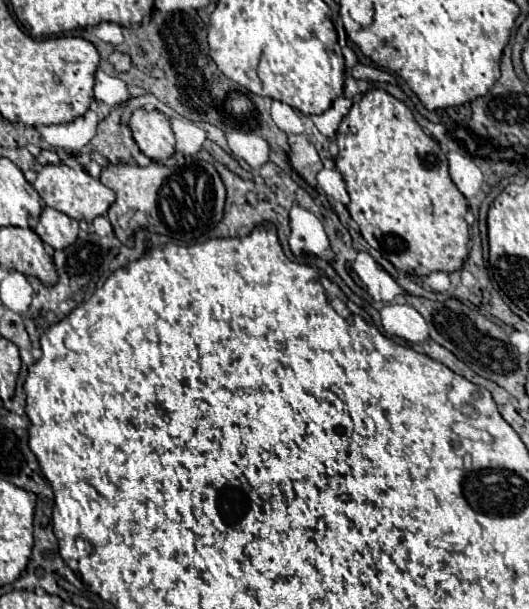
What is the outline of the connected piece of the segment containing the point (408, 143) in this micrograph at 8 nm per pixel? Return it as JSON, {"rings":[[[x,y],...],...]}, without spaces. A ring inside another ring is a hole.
{"rings":[[[370,89],[354,101],[350,113],[342,119],[336,143],[336,169],[342,173],[350,195],[346,207],[366,243],[380,251],[396,269],[410,275],[426,277],[432,271],[458,271],[468,255],[468,223],[464,221],[468,211],[466,197],[462,197],[458,187],[450,181],[448,161],[440,145],[422,131],[412,111],[388,91]]]}

